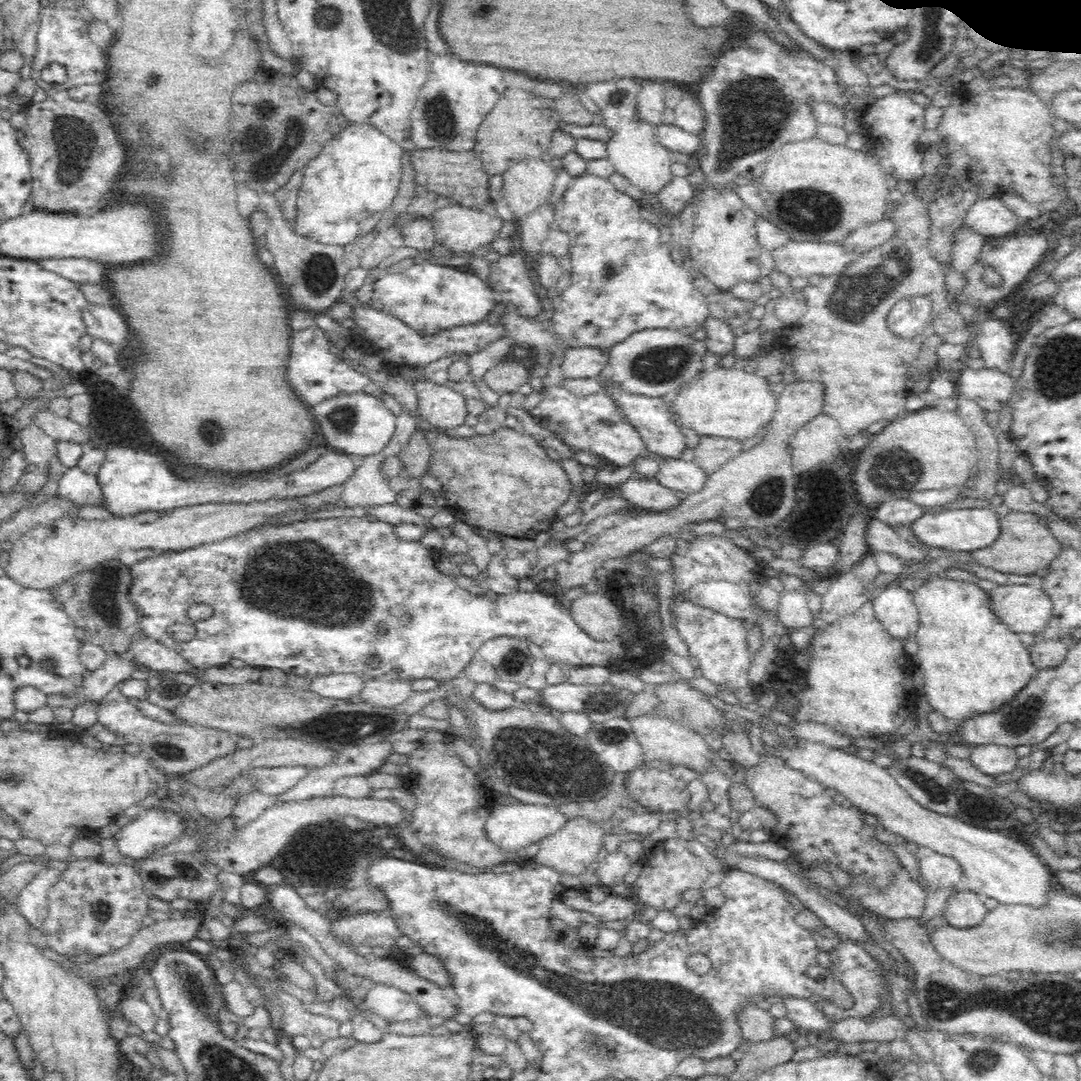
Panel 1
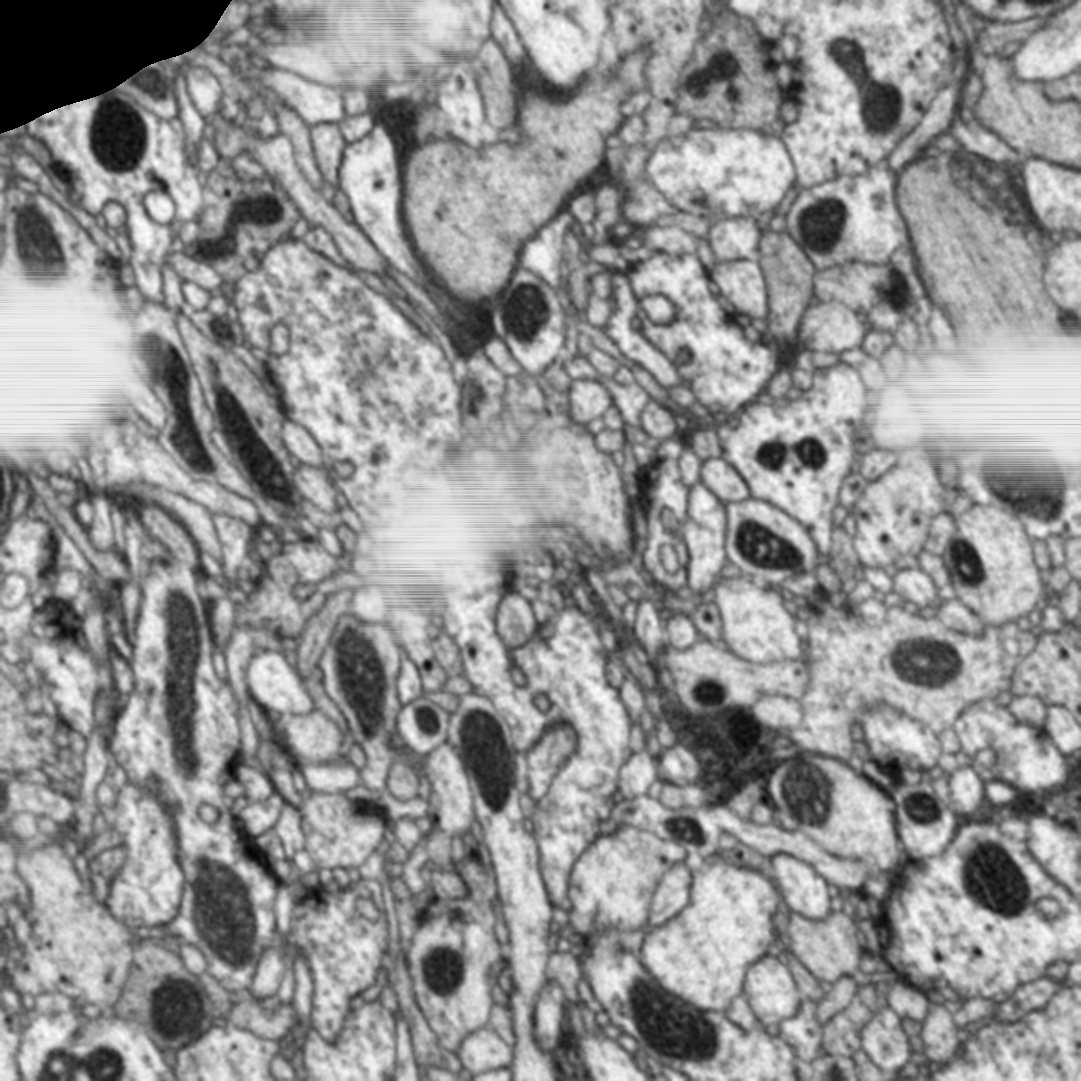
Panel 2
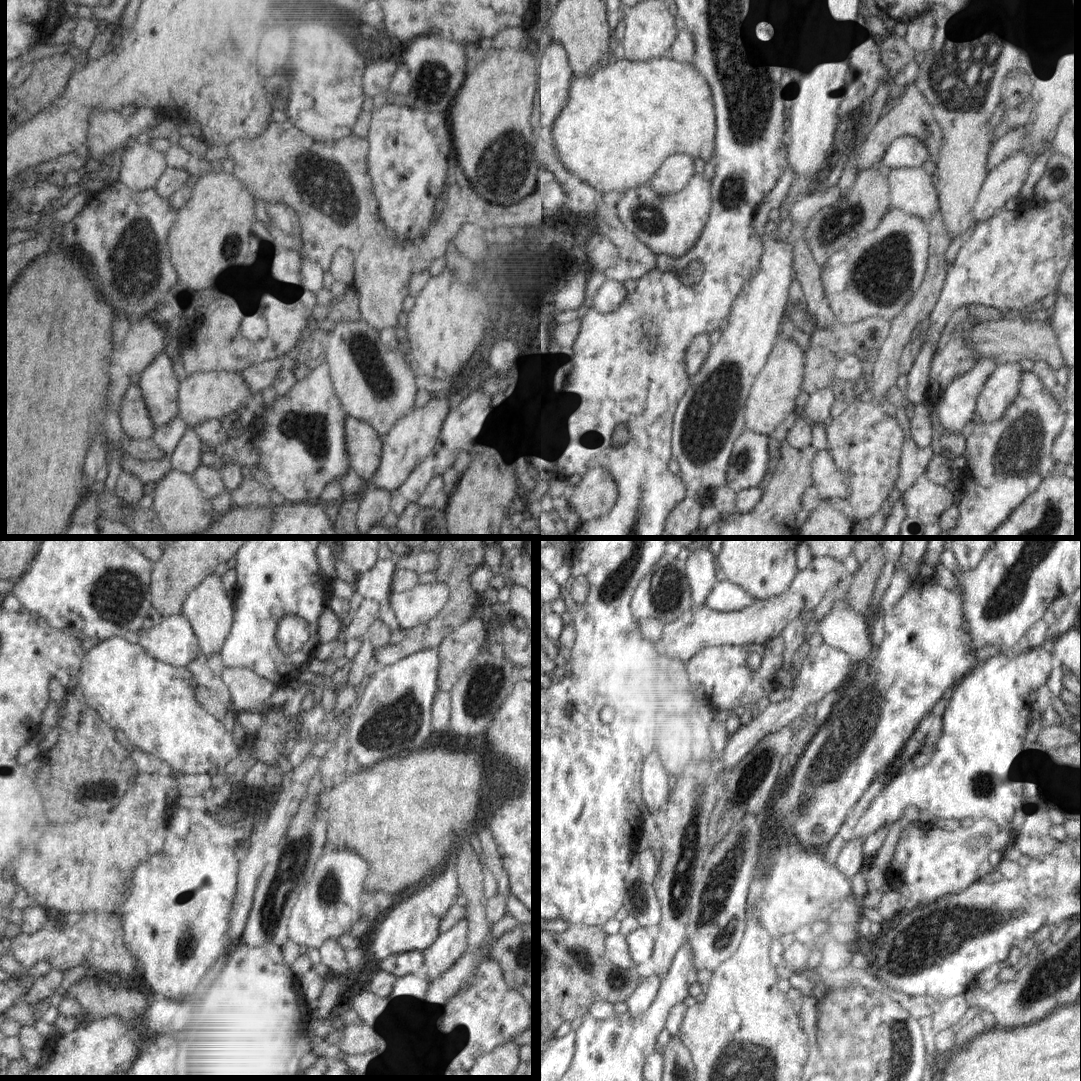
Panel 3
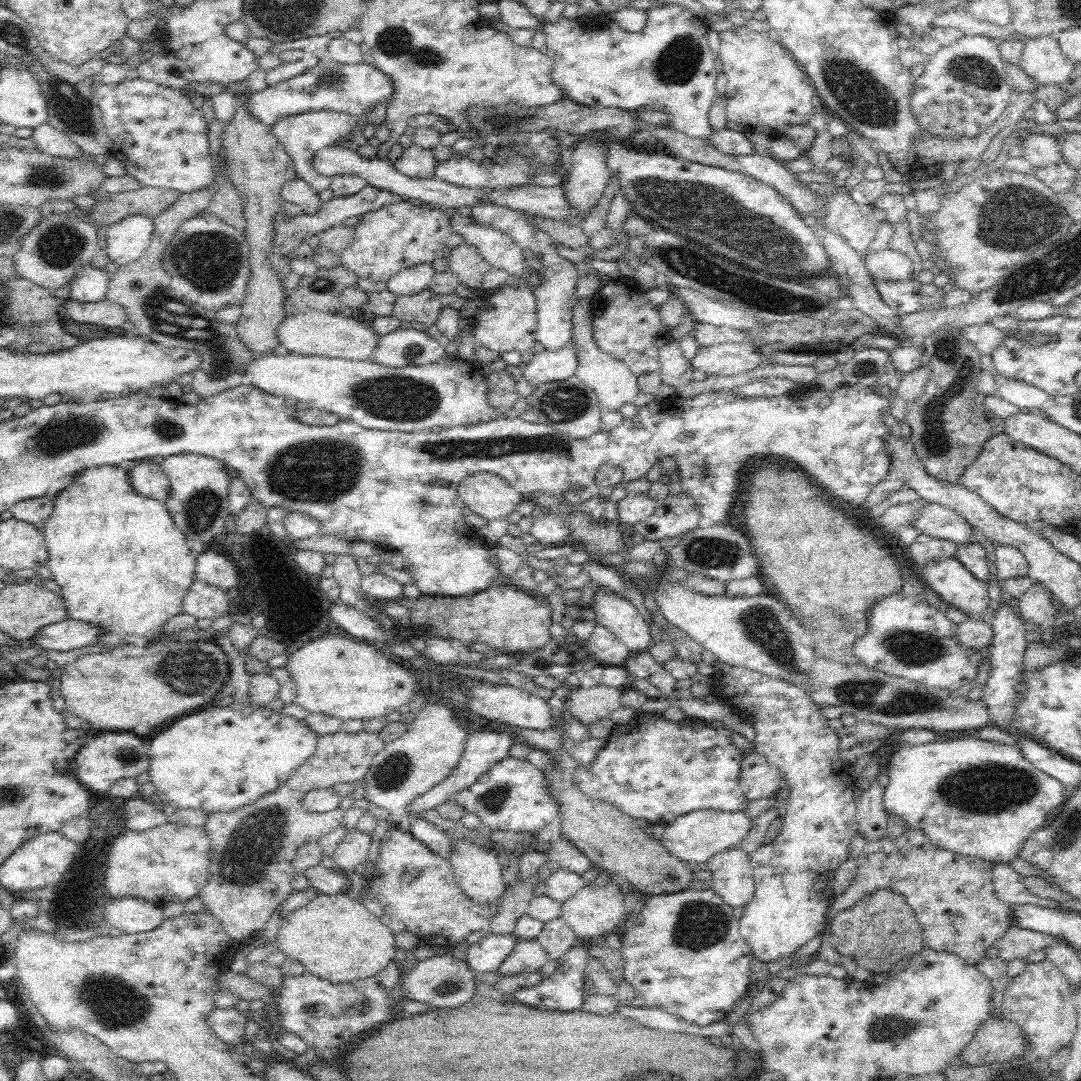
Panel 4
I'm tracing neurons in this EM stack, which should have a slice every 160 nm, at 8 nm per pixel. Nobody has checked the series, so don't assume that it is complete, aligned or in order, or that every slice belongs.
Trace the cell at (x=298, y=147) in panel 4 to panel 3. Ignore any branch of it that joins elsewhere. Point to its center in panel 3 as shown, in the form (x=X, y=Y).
(x=999, y=392)

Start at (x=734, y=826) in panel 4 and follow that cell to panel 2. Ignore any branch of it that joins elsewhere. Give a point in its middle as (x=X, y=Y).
(x=742, y=282)

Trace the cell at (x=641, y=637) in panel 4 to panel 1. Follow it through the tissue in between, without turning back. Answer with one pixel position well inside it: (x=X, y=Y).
(x=442, y=407)

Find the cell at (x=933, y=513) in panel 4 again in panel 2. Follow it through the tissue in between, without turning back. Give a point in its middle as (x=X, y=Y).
(x=329, y=144)

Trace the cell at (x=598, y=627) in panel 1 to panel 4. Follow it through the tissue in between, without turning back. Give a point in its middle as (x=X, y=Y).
(x=488, y=495)

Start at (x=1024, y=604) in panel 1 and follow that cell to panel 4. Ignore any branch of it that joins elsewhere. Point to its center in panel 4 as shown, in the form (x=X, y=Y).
(x=16, y=547)

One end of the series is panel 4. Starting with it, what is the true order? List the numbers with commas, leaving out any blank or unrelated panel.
4, 3, 2, 1

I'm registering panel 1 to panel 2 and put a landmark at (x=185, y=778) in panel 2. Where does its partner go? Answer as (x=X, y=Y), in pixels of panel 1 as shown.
(x=531, y=968)

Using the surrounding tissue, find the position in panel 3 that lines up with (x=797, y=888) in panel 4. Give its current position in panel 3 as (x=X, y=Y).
(x=133, y=704)

